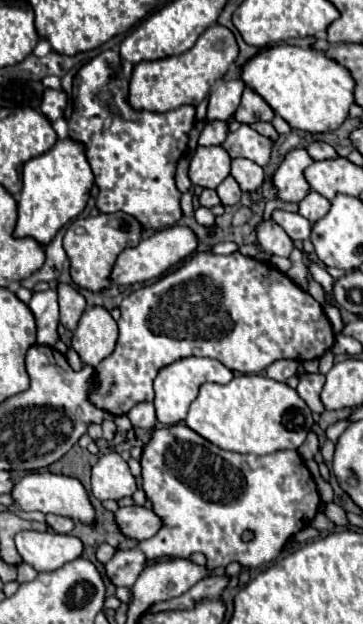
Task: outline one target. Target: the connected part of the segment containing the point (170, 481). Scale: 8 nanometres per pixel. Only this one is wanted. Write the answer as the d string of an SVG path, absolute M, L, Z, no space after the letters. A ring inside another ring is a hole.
M181 423L153 431L151 441L145 445L141 455L141 469L143 491L153 503L153 511L163 519L163 529L155 537L141 541L135 549L117 551L105 563L105 575L115 587L131 589L145 565L145 559L189 557L193 553L203 553L207 557L209 569L225 567L231 561L239 561L245 567L261 567L265 563L271 563L281 553L285 541L291 535L299 533L305 527L305 521L307 525L313 521L321 503L315 481L297 451L277 451L271 455L241 455L205 441L201 435ZM245 529L251 529L255 533L253 541L249 543L241 541L241 533Z

